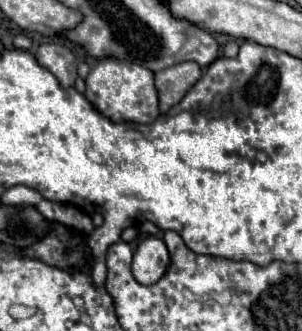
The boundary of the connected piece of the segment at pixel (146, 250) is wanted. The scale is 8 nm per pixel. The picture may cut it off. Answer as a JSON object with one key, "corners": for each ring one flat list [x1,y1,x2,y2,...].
{"corners":[[146,237,138,243,132,259,132,275,142,285,156,283,168,269,170,257,162,239]]}

